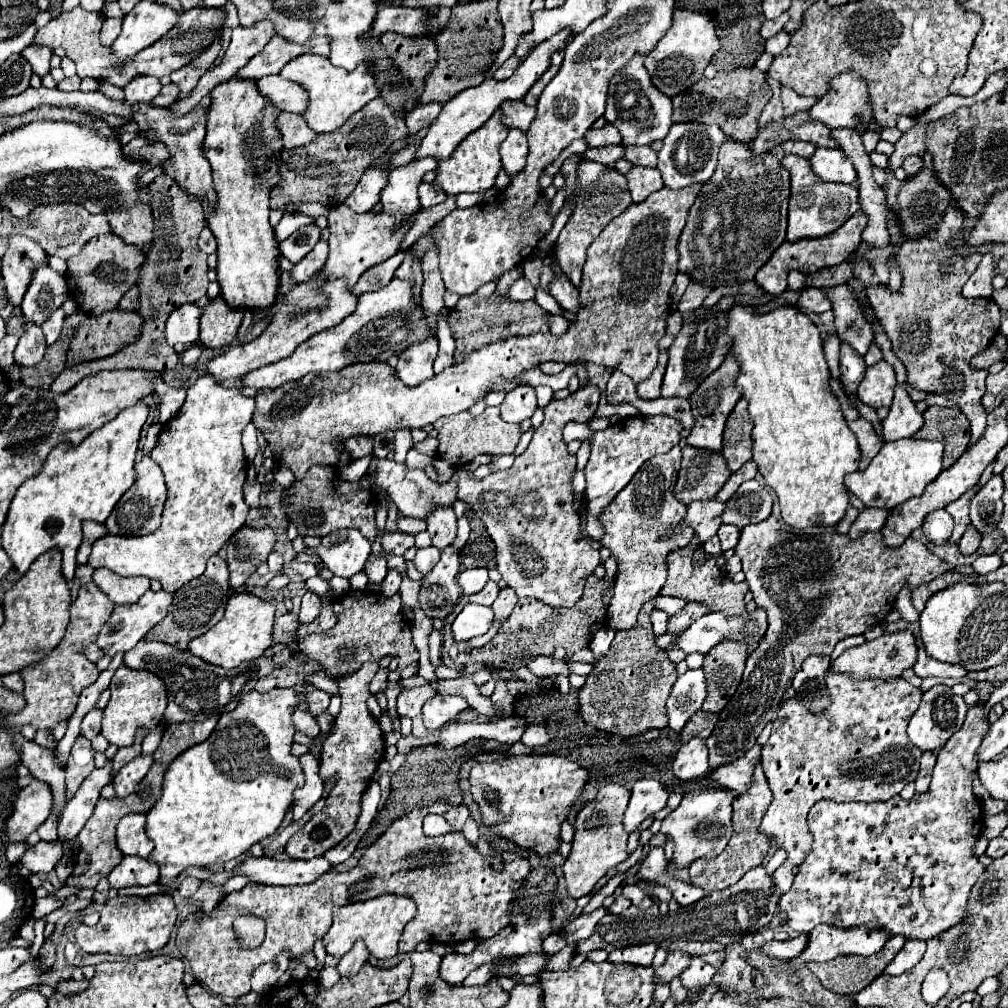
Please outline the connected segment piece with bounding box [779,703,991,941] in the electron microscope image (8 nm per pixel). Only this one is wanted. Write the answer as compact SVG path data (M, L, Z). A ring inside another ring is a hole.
M979 703L969 707L963 727L939 751L931 787L923 795L913 795L909 801L897 795L891 801L877 803L817 801L807 817L813 849L799 865L793 887L779 901L779 909L789 917L787 925L797 933L809 933L819 923L841 929L865 927L869 931L881 929L891 937L903 935L905 939L927 941L963 921L969 891L985 871L973 853L973 845L983 829L981 801L973 795L973 773L977 769L977 747L989 733L989 727L985 707Z

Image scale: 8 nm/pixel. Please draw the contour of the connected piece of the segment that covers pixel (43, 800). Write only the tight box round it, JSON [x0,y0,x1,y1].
[7,779,53,841]

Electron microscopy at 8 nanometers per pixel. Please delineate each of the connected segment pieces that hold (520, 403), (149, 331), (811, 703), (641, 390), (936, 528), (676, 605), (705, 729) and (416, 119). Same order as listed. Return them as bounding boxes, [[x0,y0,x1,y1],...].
[[499,385,537,423],[51,175,207,393],[793,655,831,715],[637,351,667,401],[921,509,953,545],[654,595,687,616],[679,711,717,743],[407,103,441,135]]

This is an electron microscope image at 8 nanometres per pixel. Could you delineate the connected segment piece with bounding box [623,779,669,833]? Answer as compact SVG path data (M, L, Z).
M639 779L631 789L631 801L623 815L627 833L643 823L645 817L661 811L667 805L669 791L657 779Z

